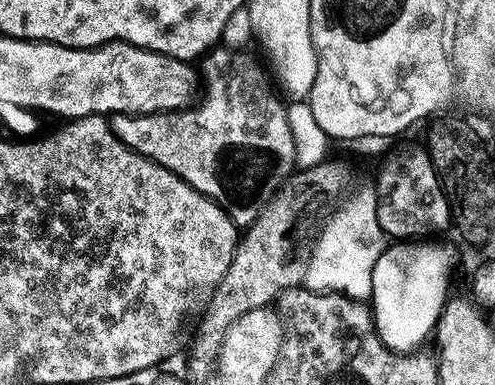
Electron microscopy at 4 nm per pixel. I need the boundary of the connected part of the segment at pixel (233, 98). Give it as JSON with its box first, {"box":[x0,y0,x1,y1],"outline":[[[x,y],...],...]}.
{"box":[111,47,297,230],"outline":[[[217,47],[203,57],[202,100],[204,105],[182,112],[160,112],[157,116],[111,117],[112,133],[130,150],[170,170],[202,195],[220,204],[237,228],[247,230],[258,222],[269,202],[297,171],[293,131],[287,118],[288,109],[281,93],[274,87],[265,65],[248,56],[247,51]]]}

